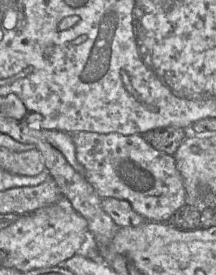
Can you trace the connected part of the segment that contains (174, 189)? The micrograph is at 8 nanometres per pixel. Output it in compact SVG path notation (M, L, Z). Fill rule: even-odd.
M69 133L75 145L76 159L83 167L83 176L97 195L103 198L127 200L132 209L146 221L167 222L186 204L186 191L175 159L156 150L141 134Z

